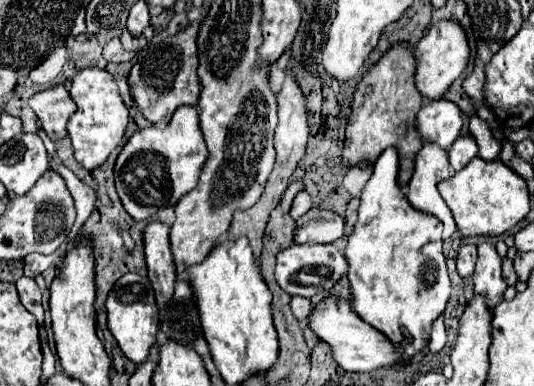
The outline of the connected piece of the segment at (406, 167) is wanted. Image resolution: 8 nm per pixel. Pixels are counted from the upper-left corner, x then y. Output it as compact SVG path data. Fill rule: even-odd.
M407 42L395 44L389 52L375 62L365 78L357 84L353 114L349 116L349 124L345 130L345 164L359 164L363 160L375 162L377 156L389 148L399 148L399 184L407 184L413 174L415 156L423 146L421 134L417 132L417 112L421 108L423 96L415 88L415 54Z

